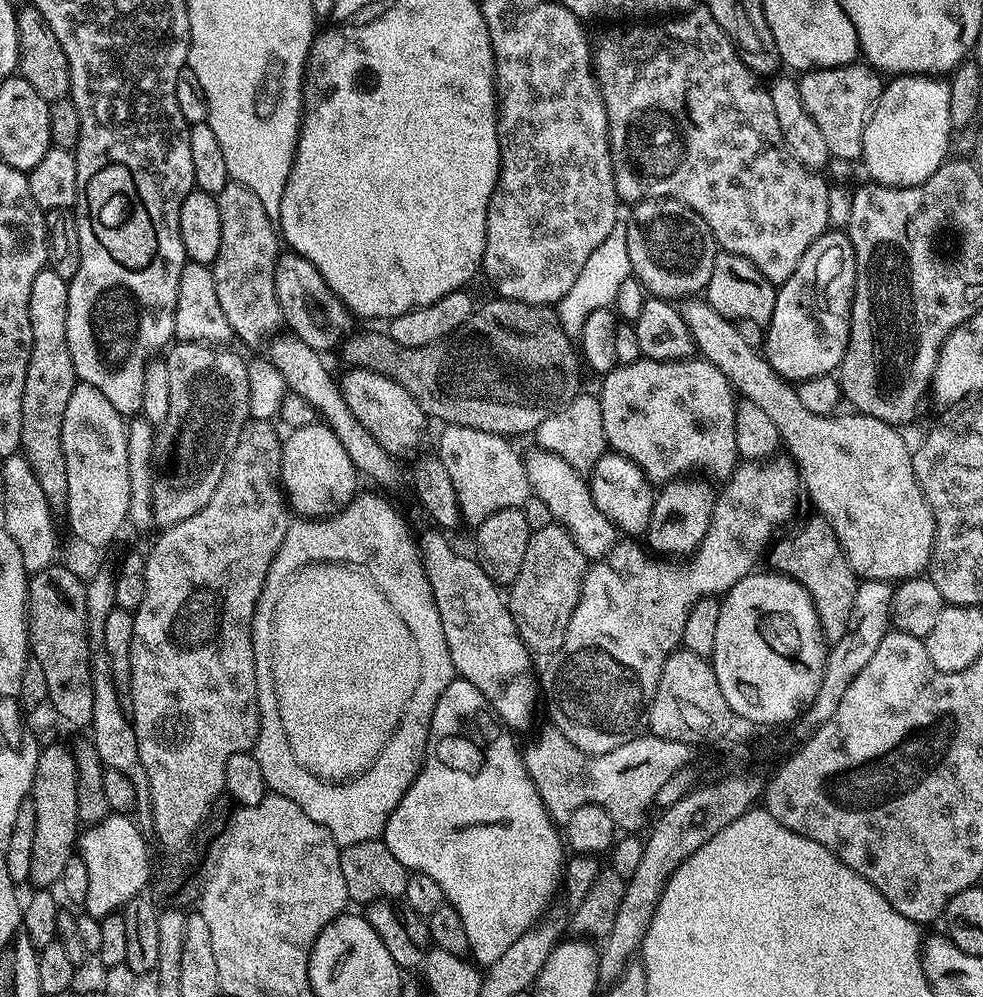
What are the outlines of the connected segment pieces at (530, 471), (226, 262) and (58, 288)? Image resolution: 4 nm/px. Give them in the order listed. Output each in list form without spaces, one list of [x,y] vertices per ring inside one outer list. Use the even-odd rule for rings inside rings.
[[[535,451],[523,457],[531,495],[542,498],[542,502],[550,506],[553,521],[572,535],[578,550],[582,550],[585,561],[600,560],[618,543],[618,529],[610,522],[610,518],[606,518],[606,514],[602,514],[602,510],[598,510],[598,506],[594,506],[587,479],[576,472],[570,462],[562,462],[558,454]]]
[[[229,182],[215,198],[218,202],[218,215],[222,222],[222,246],[218,250],[218,258],[210,267],[214,274],[214,290],[218,290],[218,303],[222,306],[222,314],[226,314],[226,322],[230,322],[233,333],[237,337],[240,335],[248,344],[256,344],[259,340],[264,339],[264,341],[267,341],[277,331],[275,328],[281,327],[282,324],[280,307],[278,306],[278,294],[274,294],[274,266],[276,265],[276,259],[278,259],[282,251],[282,240],[278,235],[277,225],[266,214],[266,210],[262,210],[262,202],[258,202],[256,195],[252,191],[246,190],[246,186]]]
[[[47,266],[34,278],[34,286],[30,286],[30,330],[32,331],[32,349],[30,362],[26,366],[26,390],[22,390],[22,455],[30,462],[30,470],[34,470],[34,478],[38,478],[38,486],[42,486],[42,494],[46,494],[46,502],[53,510],[67,509],[66,502],[66,458],[62,454],[62,417],[66,415],[66,406],[70,402],[70,394],[74,394],[74,386],[78,382],[74,362],[70,358],[70,346],[66,342],[66,318],[68,317],[68,281],[63,280],[54,270]]]

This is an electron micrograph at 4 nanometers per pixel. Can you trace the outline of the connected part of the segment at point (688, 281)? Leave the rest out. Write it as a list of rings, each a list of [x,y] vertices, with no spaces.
[[[642,200],[639,204],[631,209],[632,217],[626,220],[628,229],[626,230],[626,250],[630,254],[630,266],[632,267],[632,276],[639,280],[640,285],[649,297],[657,300],[667,300],[669,302],[680,302],[685,298],[692,298],[695,292],[703,293],[710,282],[710,274],[714,274],[714,262],[716,261],[716,253],[718,245],[714,234],[710,230],[710,226],[706,226],[706,222],[693,210],[690,206],[686,206],[677,200]]]

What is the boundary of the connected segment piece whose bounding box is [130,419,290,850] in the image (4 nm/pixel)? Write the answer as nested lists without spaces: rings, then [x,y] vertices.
[[[249,419],[248,423],[242,426],[242,434],[238,434],[238,442],[234,446],[234,450],[230,454],[230,458],[226,462],[226,470],[222,474],[222,478],[218,482],[218,486],[214,490],[214,494],[210,498],[210,502],[206,502],[206,506],[202,506],[202,510],[198,510],[198,514],[194,514],[190,518],[186,518],[186,522],[178,522],[171,524],[169,528],[163,529],[159,533],[160,537],[156,540],[156,545],[153,546],[149,552],[146,552],[146,559],[144,561],[144,581],[146,582],[146,594],[142,598],[142,602],[136,609],[134,609],[134,638],[130,646],[130,686],[132,687],[132,706],[130,709],[130,719],[134,726],[134,734],[138,738],[138,754],[142,758],[142,766],[146,766],[146,778],[150,786],[150,798],[152,799],[152,823],[150,825],[151,831],[156,831],[156,836],[162,843],[168,847],[168,850],[176,850],[181,846],[189,843],[199,833],[202,823],[209,818],[209,812],[212,808],[212,803],[219,798],[220,794],[224,792],[224,779],[226,778],[226,762],[230,762],[230,758],[234,758],[234,754],[239,752],[251,752],[252,747],[256,745],[258,738],[258,730],[260,729],[260,707],[258,706],[258,690],[256,689],[256,671],[254,670],[254,646],[252,645],[252,623],[254,622],[254,610],[258,598],[264,589],[266,582],[266,574],[270,570],[270,562],[274,562],[274,558],[278,554],[278,550],[282,546],[282,542],[286,538],[286,530],[290,523],[290,509],[286,503],[286,497],[282,491],[280,483],[280,467],[282,466],[282,450],[284,445],[282,443],[281,433],[276,433],[277,425],[269,420],[255,420]]]

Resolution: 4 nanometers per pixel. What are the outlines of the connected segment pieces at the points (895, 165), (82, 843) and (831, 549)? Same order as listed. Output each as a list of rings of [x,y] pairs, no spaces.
[[[902,76],[889,79],[884,92],[868,115],[868,125],[862,134],[862,165],[871,179],[878,184],[888,184],[891,188],[918,186],[930,178],[949,159],[948,143],[954,129],[950,122],[950,86],[948,80],[935,76]]]
[[[110,814],[97,824],[85,827],[78,837],[78,854],[90,873],[90,890],[82,905],[87,915],[108,916],[141,895],[150,884],[148,844],[137,821],[128,814]]]
[[[819,514],[813,517],[813,520],[806,521],[789,540],[777,539],[771,545],[766,560],[772,563],[769,565],[780,575],[797,580],[808,591],[816,607],[825,641],[835,642],[842,638],[842,634],[846,634],[846,626],[850,626],[850,610],[854,610],[858,577],[844,556],[832,523]]]

